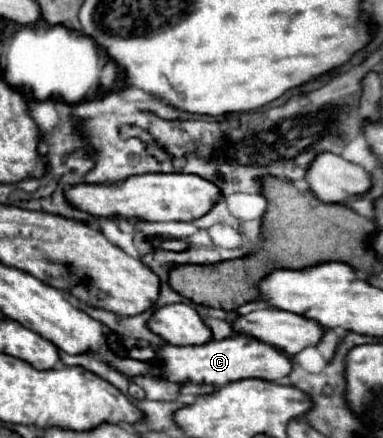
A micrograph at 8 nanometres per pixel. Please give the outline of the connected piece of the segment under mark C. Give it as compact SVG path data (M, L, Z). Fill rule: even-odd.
M235 335L221 341L209 341L205 345L193 345L193 347L175 347L165 345L157 347L157 361L161 365L161 371L171 381L189 381L189 383L215 383L217 387L225 387L227 383L239 381L239 379L265 379L265 381L281 381L291 373L291 355L281 351L279 347L273 347L265 341L259 341L255 337L247 335Z

